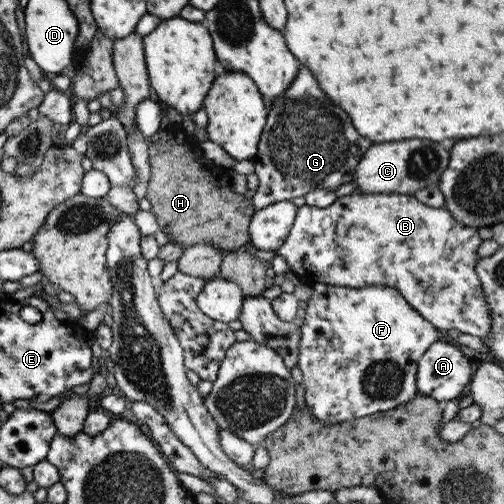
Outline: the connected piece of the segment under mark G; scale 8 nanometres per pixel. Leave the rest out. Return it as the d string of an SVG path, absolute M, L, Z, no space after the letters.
M300 67L287 91L268 107L267 121L253 159L259 177L259 187L251 200L253 207L257 211L269 204L305 196L316 187L334 191L352 182L356 167L370 146L372 142L354 130L348 114L334 106L320 90L312 72Z

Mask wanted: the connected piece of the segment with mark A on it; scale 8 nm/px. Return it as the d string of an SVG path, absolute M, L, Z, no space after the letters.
M438 341L432 344L432 347L428 348L417 362L417 392L431 396L442 405L452 398L461 397L472 378L471 356L471 353L452 341Z

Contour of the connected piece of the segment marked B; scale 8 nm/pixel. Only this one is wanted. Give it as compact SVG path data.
M352 192L348 196L337 198L330 206L326 208L316 208L308 205L298 207L294 224L290 229L287 239L277 250L277 254L284 257L289 264L289 271L298 277L303 285L314 286L314 284L328 284L332 287L348 288L368 288L372 286L385 286L394 288L398 294L410 304L416 313L420 314L424 320L428 320L432 326L435 326L439 332L445 330L457 330L461 334L469 334L482 339L487 343L490 337L490 331L493 329L493 322L488 316L488 302L484 298L484 290L480 286L480 280L475 272L476 263L480 260L478 250L482 239L478 235L477 229L466 226L457 221L452 213L446 208L432 208L422 204L414 194L401 195L398 193L388 194L362 194Z

